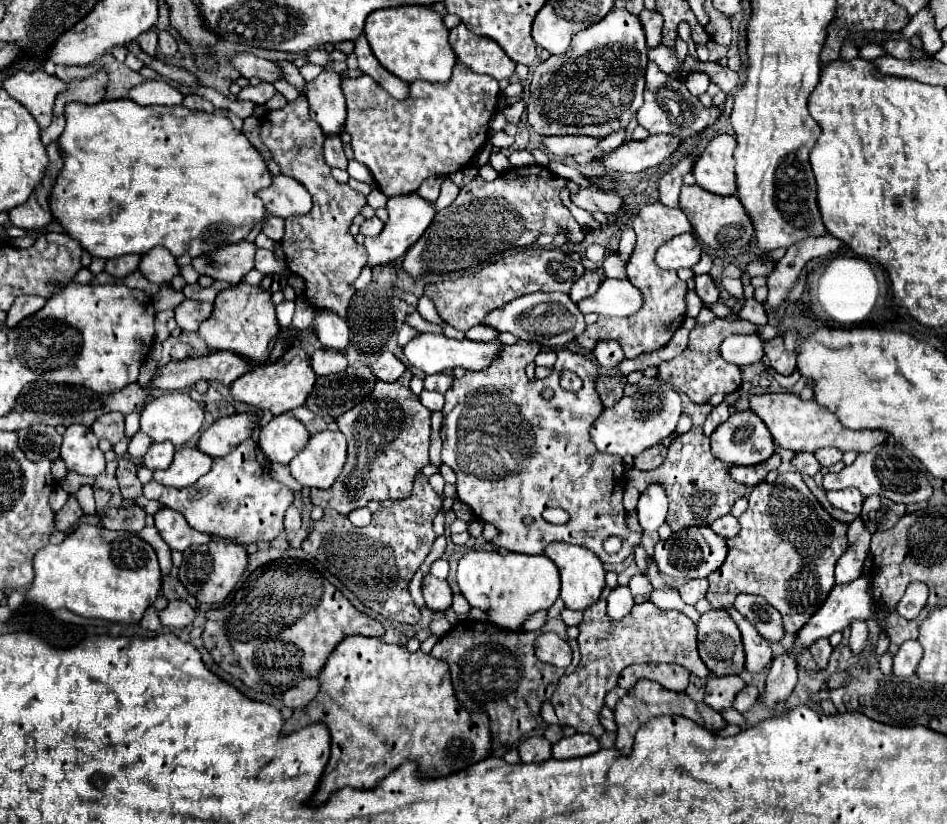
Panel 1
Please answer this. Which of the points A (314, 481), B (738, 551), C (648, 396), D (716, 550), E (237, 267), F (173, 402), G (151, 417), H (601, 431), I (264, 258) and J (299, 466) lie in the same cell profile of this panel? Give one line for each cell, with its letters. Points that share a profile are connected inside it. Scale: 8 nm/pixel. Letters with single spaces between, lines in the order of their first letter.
A J
B
C H
D
E
F G
I

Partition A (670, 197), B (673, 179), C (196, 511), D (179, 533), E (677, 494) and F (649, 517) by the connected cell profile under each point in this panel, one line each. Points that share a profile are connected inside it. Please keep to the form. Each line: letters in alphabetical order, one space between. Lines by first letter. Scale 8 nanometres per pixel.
A B
C
D
E
F

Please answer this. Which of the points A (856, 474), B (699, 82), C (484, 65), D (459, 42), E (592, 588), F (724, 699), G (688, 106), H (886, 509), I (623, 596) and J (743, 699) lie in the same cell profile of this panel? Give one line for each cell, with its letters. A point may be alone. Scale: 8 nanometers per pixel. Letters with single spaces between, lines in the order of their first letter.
A
B
C D
E
F
G
H
I
J

